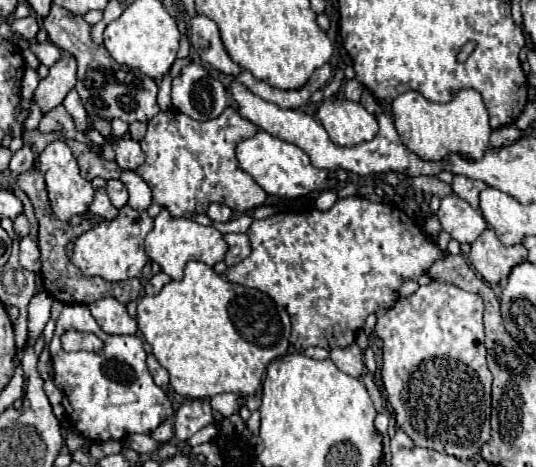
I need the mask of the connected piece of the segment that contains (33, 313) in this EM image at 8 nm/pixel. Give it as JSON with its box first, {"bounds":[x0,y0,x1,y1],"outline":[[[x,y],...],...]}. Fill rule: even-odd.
{"bounds":[28,289,52,339],"outline":[[[44,289],[36,291],[28,305],[28,331],[30,331],[28,337],[38,339],[38,335],[44,331],[44,327],[50,319],[50,307],[52,307],[50,295],[46,295]]]}

